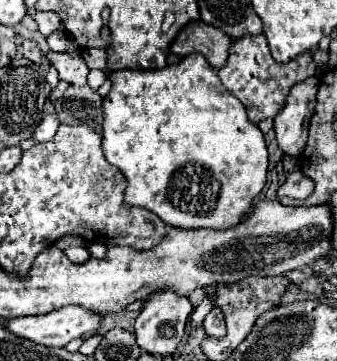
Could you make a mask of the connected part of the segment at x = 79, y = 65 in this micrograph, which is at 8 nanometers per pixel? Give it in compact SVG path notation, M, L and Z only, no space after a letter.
M48 52L46 58L56 66L58 74L60 74L60 80L64 80L68 84L74 84L74 86L86 86L88 66L84 64L84 58L80 54Z

